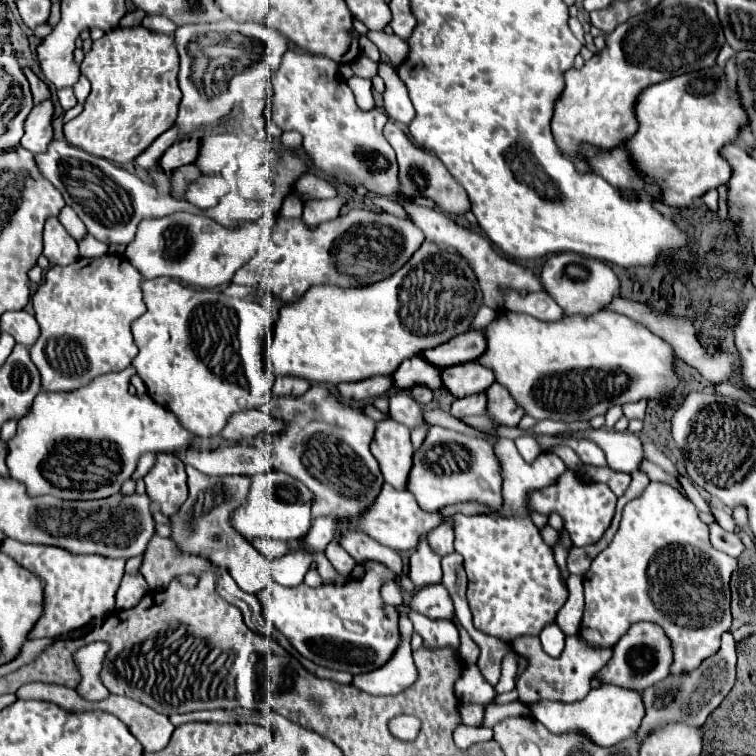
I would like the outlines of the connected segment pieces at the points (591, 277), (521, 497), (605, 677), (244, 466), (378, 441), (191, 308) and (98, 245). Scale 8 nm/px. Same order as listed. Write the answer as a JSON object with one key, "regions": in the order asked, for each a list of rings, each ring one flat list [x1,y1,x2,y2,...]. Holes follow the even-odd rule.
{"regions":[[[579,253,551,255,547,263,543,265,541,285,543,285,543,291,555,299,555,303,563,309,563,315,567,317,571,315,591,317,603,311,619,295,619,289,621,289,617,275,607,263,579,255]],[[501,437,495,443,495,453,499,455,501,461,501,469,503,469,503,499,505,499,505,515,522,515,528,512,527,497,529,492,535,489,541,489,545,485,553,485,553,481,557,479,557,475,561,475,565,471,565,463,553,455,553,453,543,453,537,457,537,461,533,465,526,463,521,455,515,449,515,443,511,439],[523,487,523,489,521,489]],[[635,623,629,627,629,631,617,641,617,645,613,647,613,657,611,661,601,667,593,679,597,679,599,683,617,683,619,687,627,687,631,691,643,691,651,685,655,685,657,681,665,679,669,675,669,665,671,665,671,645,669,639,665,637,663,629,657,627,655,623]],[[235,445,235,447,225,447,217,451,195,451,189,449,185,453,179,453,181,461,193,465,205,475,257,475,257,473,267,473,271,471,271,463,263,457,259,449,253,445]],[[393,419,379,421,371,443,371,453,381,465,385,483,391,483,399,491,407,489,407,473,411,473,413,459,409,429]],[[155,277,143,279,143,303,147,303,145,315,131,323,131,333,139,347,133,367,147,385,149,397,165,409,171,409,187,429,201,437,215,437,229,423,231,415,259,409,269,401,271,383,265,369,263,339,271,335,273,321,271,313,259,301,227,297,221,291,197,291,169,277]],[[87,235,83,241,79,241,79,255,81,257,99,257,99,255,105,255,107,253,107,245,93,239,91,235]]]}

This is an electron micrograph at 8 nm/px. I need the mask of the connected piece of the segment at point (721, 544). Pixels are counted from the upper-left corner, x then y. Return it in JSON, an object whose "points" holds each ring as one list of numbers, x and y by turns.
{"points":[[711,523,709,525,709,539,711,539,711,545,731,557,739,557,743,553,743,543,741,539,735,535,735,533,729,533,725,529,721,529,717,523]]}

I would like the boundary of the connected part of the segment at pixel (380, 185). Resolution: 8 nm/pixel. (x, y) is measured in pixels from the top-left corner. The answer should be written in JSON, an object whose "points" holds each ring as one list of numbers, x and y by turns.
{"points":[[287,51,283,55,283,65,277,75,271,77,271,103,265,109,265,117,275,123,281,131,299,131,303,135,303,151,311,159,313,167,327,175,337,183,345,183,349,187,365,187,377,195,393,195,397,193,397,161,395,151,389,147,383,137,383,125,387,123,387,115,381,111,361,113,355,105,355,95,349,89,347,81,339,73,339,63,323,57,311,55,303,51]]}

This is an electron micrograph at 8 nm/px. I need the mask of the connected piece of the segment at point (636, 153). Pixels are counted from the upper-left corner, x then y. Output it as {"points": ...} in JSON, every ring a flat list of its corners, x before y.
{"points":[[715,65,643,89,635,103,635,117,639,129,631,141,625,141,625,149,639,179,659,187,659,195,653,201,685,209,709,189,729,181,731,167,719,155,719,149,735,141,739,129,747,125,747,115,739,103,739,95,729,95,723,69]]}

